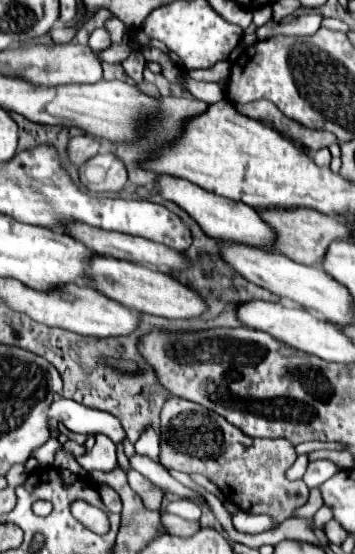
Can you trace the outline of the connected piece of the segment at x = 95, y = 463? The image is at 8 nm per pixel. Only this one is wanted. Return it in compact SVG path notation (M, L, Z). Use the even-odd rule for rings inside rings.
M97 434L95 436L95 446L89 452L85 452L83 456L76 458L81 468L85 468L87 472L91 470L103 470L109 472L115 468L117 464L117 456L115 456L115 444L111 442L111 438Z

